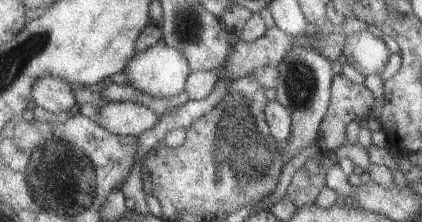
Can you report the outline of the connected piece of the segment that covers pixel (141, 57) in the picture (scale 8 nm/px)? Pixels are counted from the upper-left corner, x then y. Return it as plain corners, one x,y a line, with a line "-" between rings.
156,45
143,53
137,53
124,72
130,86
160,98
172,98
181,95
186,90
188,79
193,73
186,55
168,45

